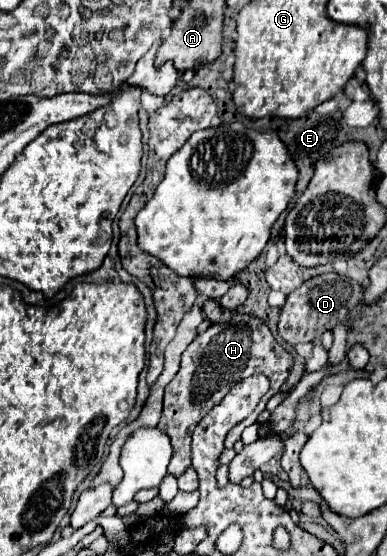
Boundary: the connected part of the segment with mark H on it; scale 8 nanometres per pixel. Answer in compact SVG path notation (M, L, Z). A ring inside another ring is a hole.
M232 312L232 318L226 324L214 324L204 334L196 336L190 348L182 354L182 364L176 378L172 378L164 392L164 410L158 428L164 428L174 448L168 474L178 478L190 468L192 428L228 394L238 380L244 380L256 372L264 372L270 378L270 392L266 396L268 400L286 382L290 370L292 356L274 340L270 328L256 316Z

